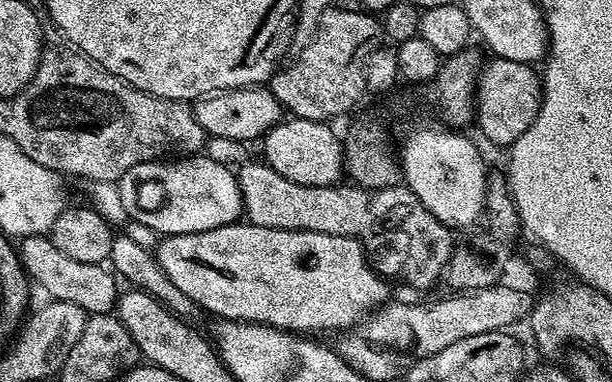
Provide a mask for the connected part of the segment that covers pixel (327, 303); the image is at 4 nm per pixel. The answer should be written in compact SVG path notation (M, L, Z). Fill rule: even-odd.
M236 222L204 232L164 236L158 242L157 259L169 282L173 282L185 298L192 300L196 309L203 311L204 308L212 312L212 317L221 320L267 324L270 328L294 334L339 334L354 329L364 317L389 300L388 281L372 270L362 244L352 236L277 230Z

